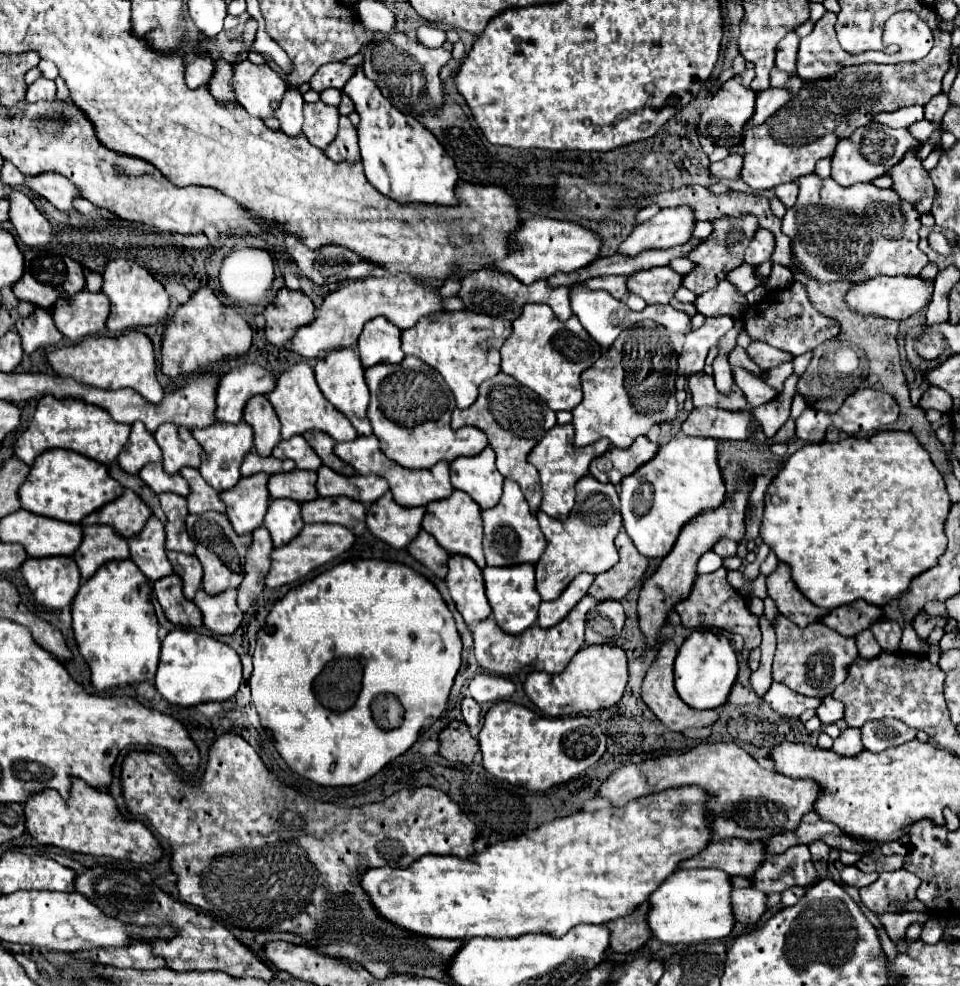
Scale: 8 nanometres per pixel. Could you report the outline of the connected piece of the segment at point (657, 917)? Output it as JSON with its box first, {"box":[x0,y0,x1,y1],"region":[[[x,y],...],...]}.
{"box":[649,869,735,943],"region":[[[679,869],[651,895],[649,927],[663,943],[701,943],[727,937],[735,927],[731,877],[721,869]]]}

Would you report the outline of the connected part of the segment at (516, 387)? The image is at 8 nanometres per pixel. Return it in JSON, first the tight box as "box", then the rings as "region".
{"box":[453,375,557,513],"region":[[[495,375],[493,379],[487,379],[479,387],[477,401],[467,409],[455,409],[453,411],[453,429],[461,429],[465,425],[473,425],[487,433],[489,445],[497,453],[497,471],[519,483],[531,511],[535,513],[541,503],[541,485],[539,485],[539,473],[533,465],[527,463],[529,451],[539,443],[539,439],[557,423],[555,413],[547,407],[547,403],[529,387],[517,383],[509,375]]]}

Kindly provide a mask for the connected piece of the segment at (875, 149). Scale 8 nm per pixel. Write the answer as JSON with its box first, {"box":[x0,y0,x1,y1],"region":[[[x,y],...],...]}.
{"box":[831,123,921,187],"region":[[[869,123],[855,129],[851,137],[841,139],[835,149],[835,155],[831,157],[831,177],[843,187],[851,187],[855,183],[871,183],[873,179],[889,173],[909,151],[917,151],[919,147],[921,141],[917,141],[907,127],[891,129],[881,123]]]}

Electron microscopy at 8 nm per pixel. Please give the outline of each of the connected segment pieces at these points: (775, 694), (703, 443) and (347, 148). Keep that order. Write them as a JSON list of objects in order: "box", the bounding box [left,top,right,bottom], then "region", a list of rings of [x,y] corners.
[{"box":[765,683,821,717],"region":[[[771,683],[769,691],[765,693],[765,701],[779,711],[781,715],[789,715],[789,717],[799,717],[803,711],[807,709],[815,709],[821,705],[821,697],[803,697],[801,693],[791,691],[789,687],[781,685],[781,683]]]},{"box":[621,435,725,557],"region":[[[677,435],[659,447],[653,463],[645,463],[637,475],[621,481],[623,527],[637,551],[645,557],[665,557],[681,527],[705,509],[715,509],[725,501],[725,483],[717,465],[717,439]]]},{"box":[325,117,359,161],"region":[[[339,117],[339,133],[325,149],[325,155],[331,161],[359,161],[357,131],[347,117]]]}]

